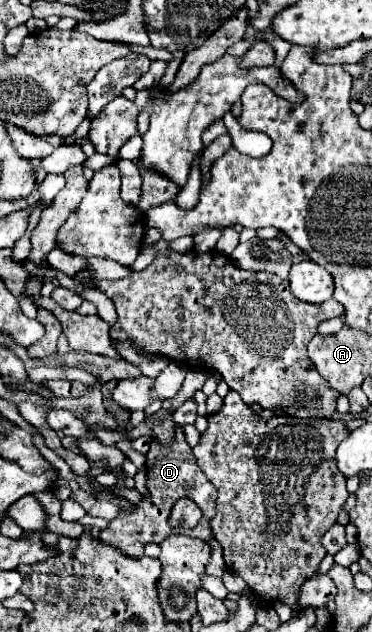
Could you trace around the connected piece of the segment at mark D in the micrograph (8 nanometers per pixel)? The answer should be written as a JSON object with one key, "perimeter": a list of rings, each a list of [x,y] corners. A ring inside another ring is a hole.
{"perimeter":[[[171,416],[165,418],[165,422],[161,426],[153,428],[151,434],[151,448],[147,454],[147,488],[149,488],[149,498],[143,498],[137,506],[135,512],[125,512],[121,510],[121,514],[109,522],[109,526],[101,532],[101,542],[107,546],[113,546],[117,550],[121,550],[123,554],[131,556],[131,558],[141,558],[143,556],[143,548],[149,542],[161,544],[165,538],[169,538],[171,534],[180,532],[187,536],[195,536],[195,538],[209,538],[211,536],[211,528],[209,528],[209,520],[213,514],[213,506],[215,506],[215,498],[217,498],[217,490],[215,486],[205,478],[203,470],[197,466],[195,456],[189,448],[189,444],[185,442],[183,436],[183,426],[175,424],[171,420]],[[179,498],[191,498],[199,510],[203,512],[203,518],[199,520],[199,524],[191,530],[171,528],[167,518],[171,514],[171,508],[175,506],[175,502]]]}

